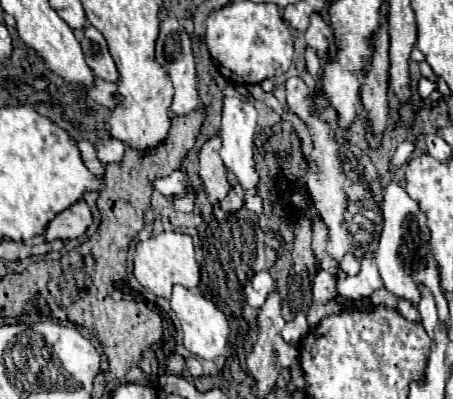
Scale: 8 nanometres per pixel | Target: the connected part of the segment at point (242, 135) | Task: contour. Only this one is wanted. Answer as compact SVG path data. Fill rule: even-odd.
M224 96L222 98L222 130L220 130L222 150L220 150L220 156L226 164L226 168L236 174L236 178L240 180L240 184L246 192L244 210L252 210L256 214L262 214L262 200L256 196L256 188L254 188L256 182L258 182L258 172L254 170L254 160L252 160L254 130L256 130L256 110L254 110L254 106L250 102L240 100L240 98Z

